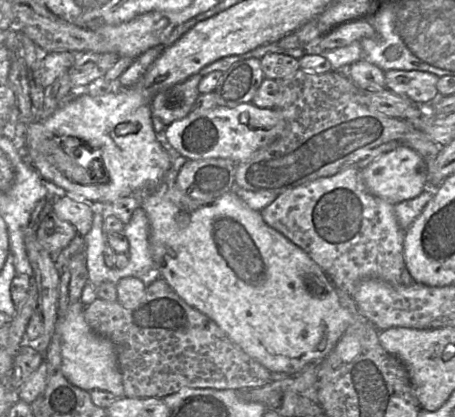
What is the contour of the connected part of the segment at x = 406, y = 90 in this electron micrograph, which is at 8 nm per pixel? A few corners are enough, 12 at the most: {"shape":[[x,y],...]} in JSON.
{"shape":[[389,70],[387,89],[416,104],[439,97],[439,77]]}

